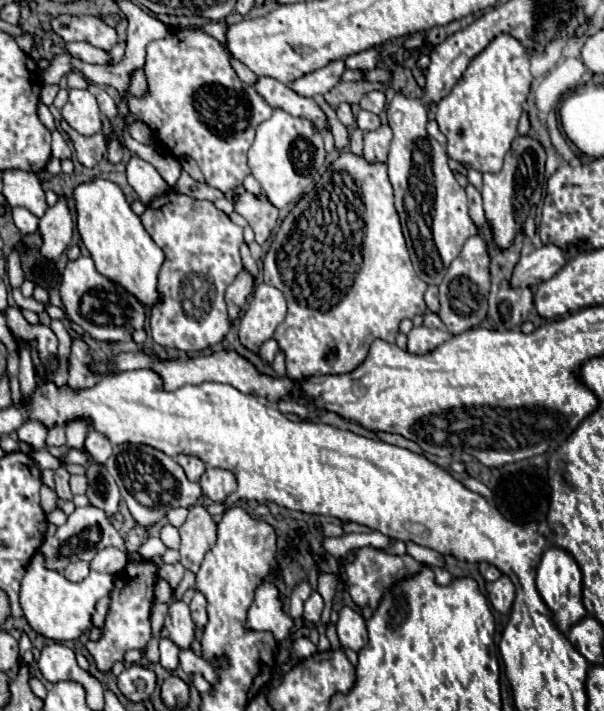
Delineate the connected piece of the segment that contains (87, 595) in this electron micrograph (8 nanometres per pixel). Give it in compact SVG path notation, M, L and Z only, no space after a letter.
M36 553L20 583L20 605L22 605L24 617L36 633L48 639L54 639L54 641L78 639L86 629L90 629L90 617L94 613L96 601L112 591L114 575L90 571L90 575L84 581L72 583L62 573L46 569L44 563L46 563L44 555Z

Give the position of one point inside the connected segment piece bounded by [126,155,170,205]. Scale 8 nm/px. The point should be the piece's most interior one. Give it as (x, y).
(145, 180)

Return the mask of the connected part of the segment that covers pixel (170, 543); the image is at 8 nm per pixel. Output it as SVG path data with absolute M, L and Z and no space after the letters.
M171 524L162 527L160 531L160 539L167 548L179 549L181 542L179 530Z

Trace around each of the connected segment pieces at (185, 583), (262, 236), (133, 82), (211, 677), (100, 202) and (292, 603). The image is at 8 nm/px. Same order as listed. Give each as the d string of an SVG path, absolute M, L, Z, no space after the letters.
M186 571L186 573L184 573L184 579L182 579L182 581L178 583L178 587L174 589L170 601L178 601L178 599L182 599L182 595L184 595L188 589L194 589L194 583L196 583L194 573L192 573L192 571Z
M244 193L234 209L248 221L248 225L254 229L256 243L262 245L270 237L270 231L278 221L278 209L266 199L260 201L260 195L254 193Z
M136 71L130 79L130 89L128 89L128 95L144 95L146 91L146 79L144 79L144 73L142 71Z
M180 650L179 665L188 675L201 673L211 685L219 681L214 667L192 650Z
M108 179L80 183L78 187L74 187L74 203L78 213L78 233L82 237L82 243L90 251L96 269L104 277L120 283L126 291L132 291L146 307L152 307L158 297L156 279L164 261L164 253L144 231L140 217L132 211L122 189Z
M306 579L300 581L300 583L294 587L294 591L292 591L292 595L290 595L290 601L288 601L288 615L290 615L294 621L300 621L300 619L302 619L302 607L304 607L306 599L310 597L310 593L312 593L312 587L310 587L310 583L308 583Z

